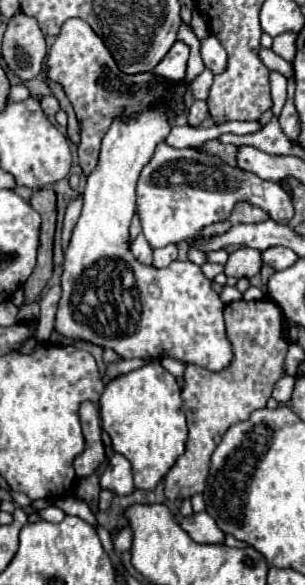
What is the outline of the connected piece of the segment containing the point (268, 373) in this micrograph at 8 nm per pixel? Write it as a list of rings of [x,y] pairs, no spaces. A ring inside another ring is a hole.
[[[238,300],[226,304],[224,320],[228,338],[234,348],[232,364],[222,372],[208,372],[200,366],[186,366],[182,400],[188,420],[188,440],[184,454],[166,474],[164,494],[168,500],[190,498],[204,490],[210,470],[210,456],[220,444],[226,430],[236,422],[248,420],[254,410],[264,408],[272,396],[274,384],[284,376],[288,342],[282,336],[282,312],[272,300]]]

